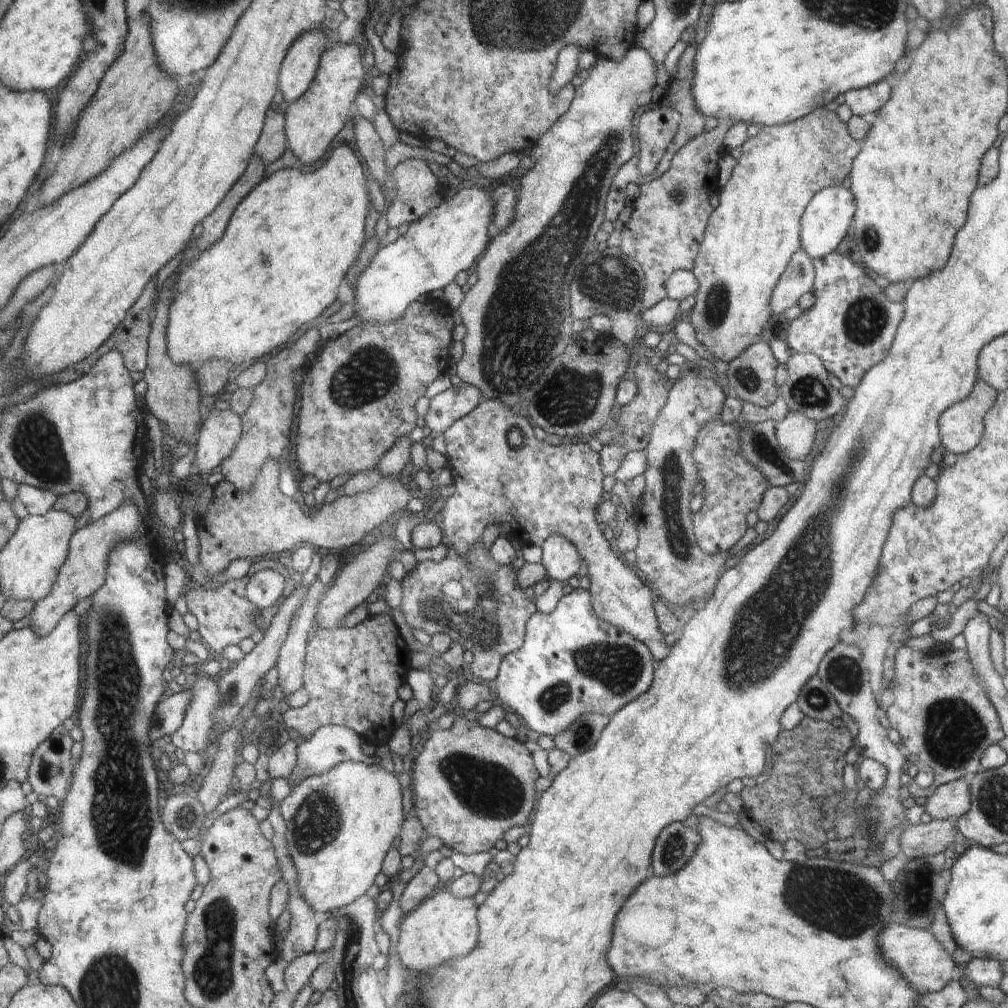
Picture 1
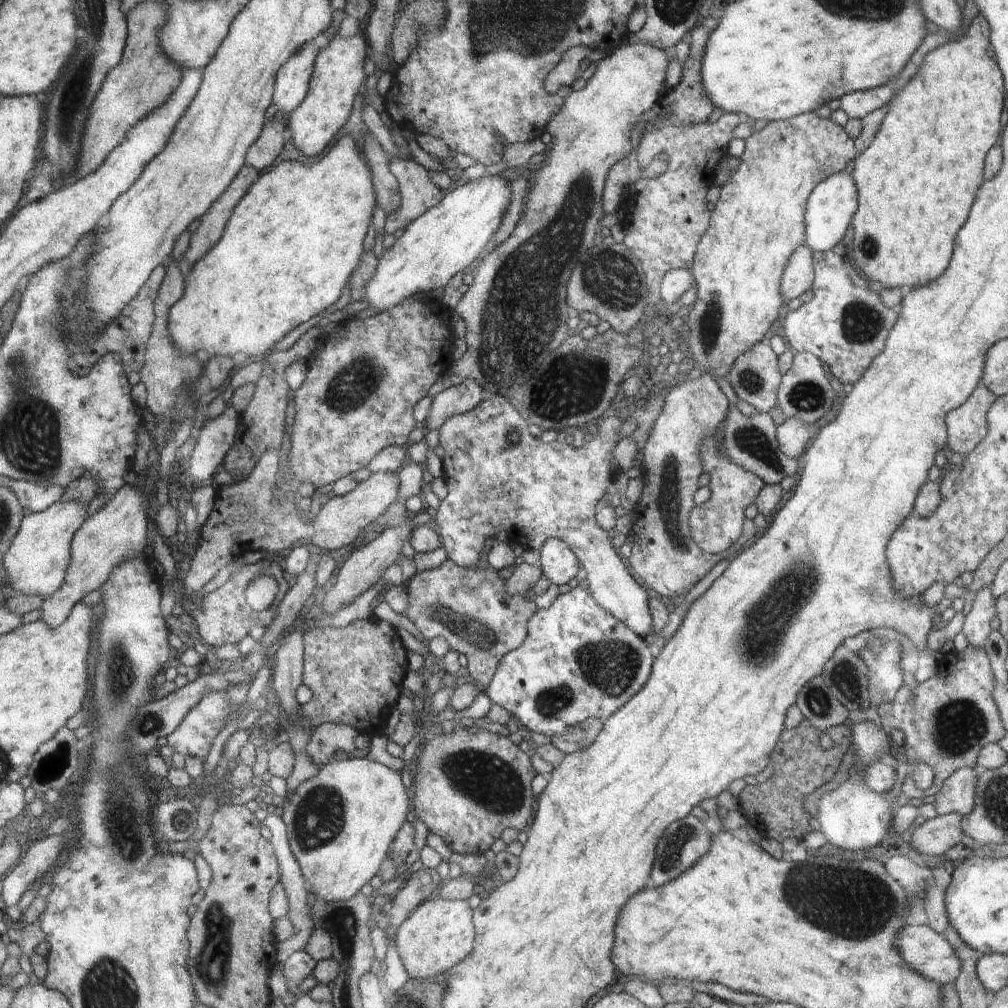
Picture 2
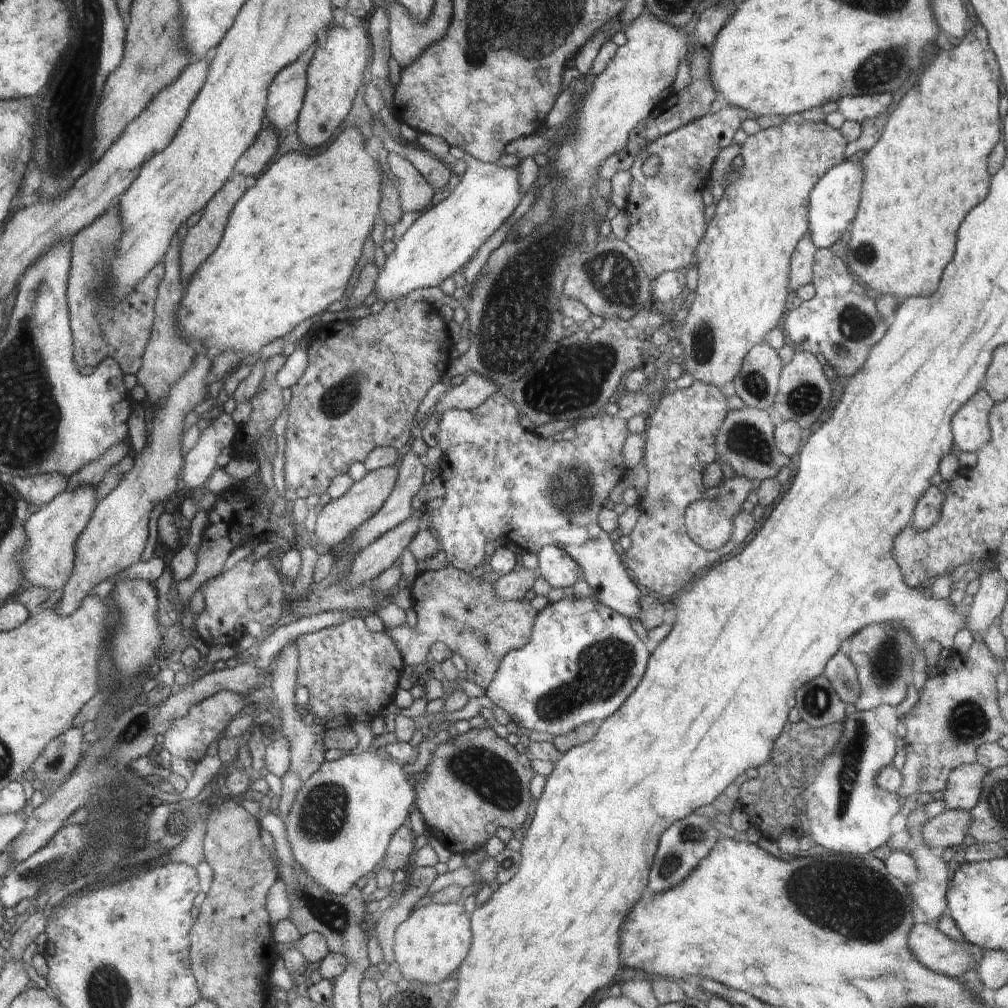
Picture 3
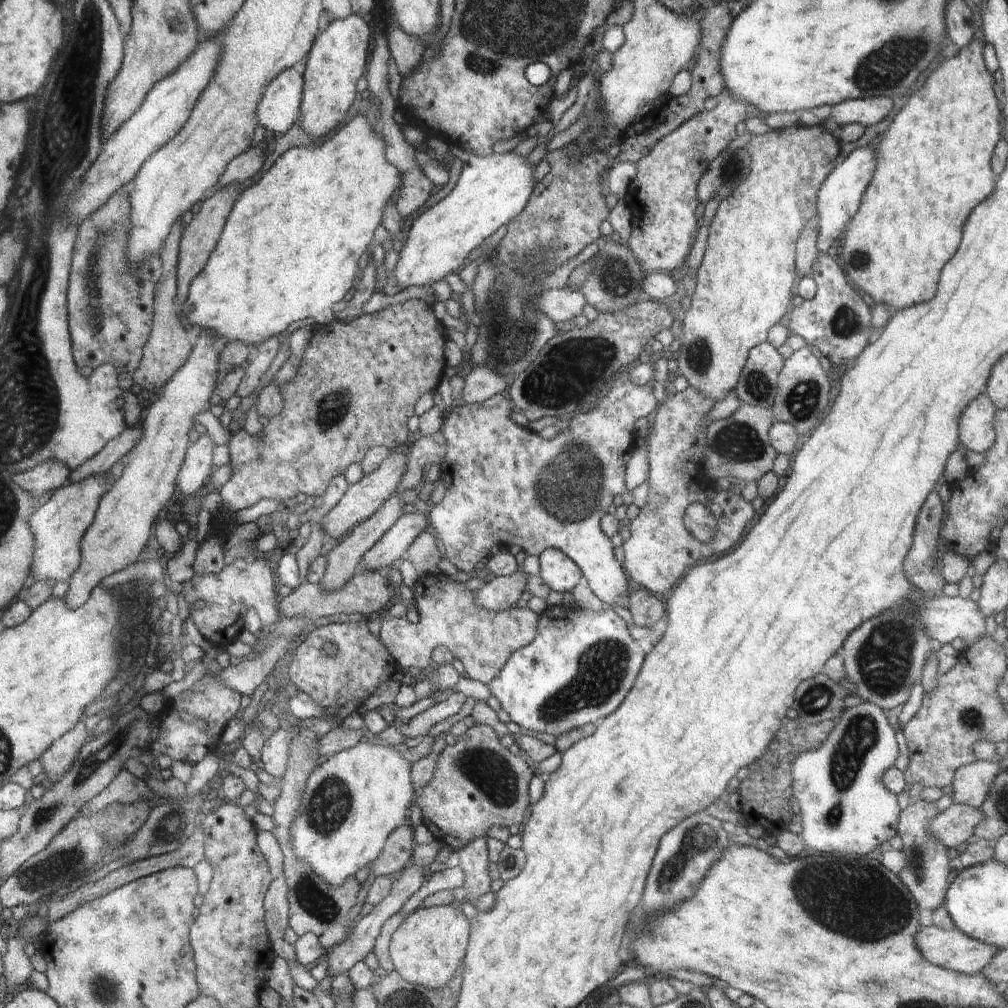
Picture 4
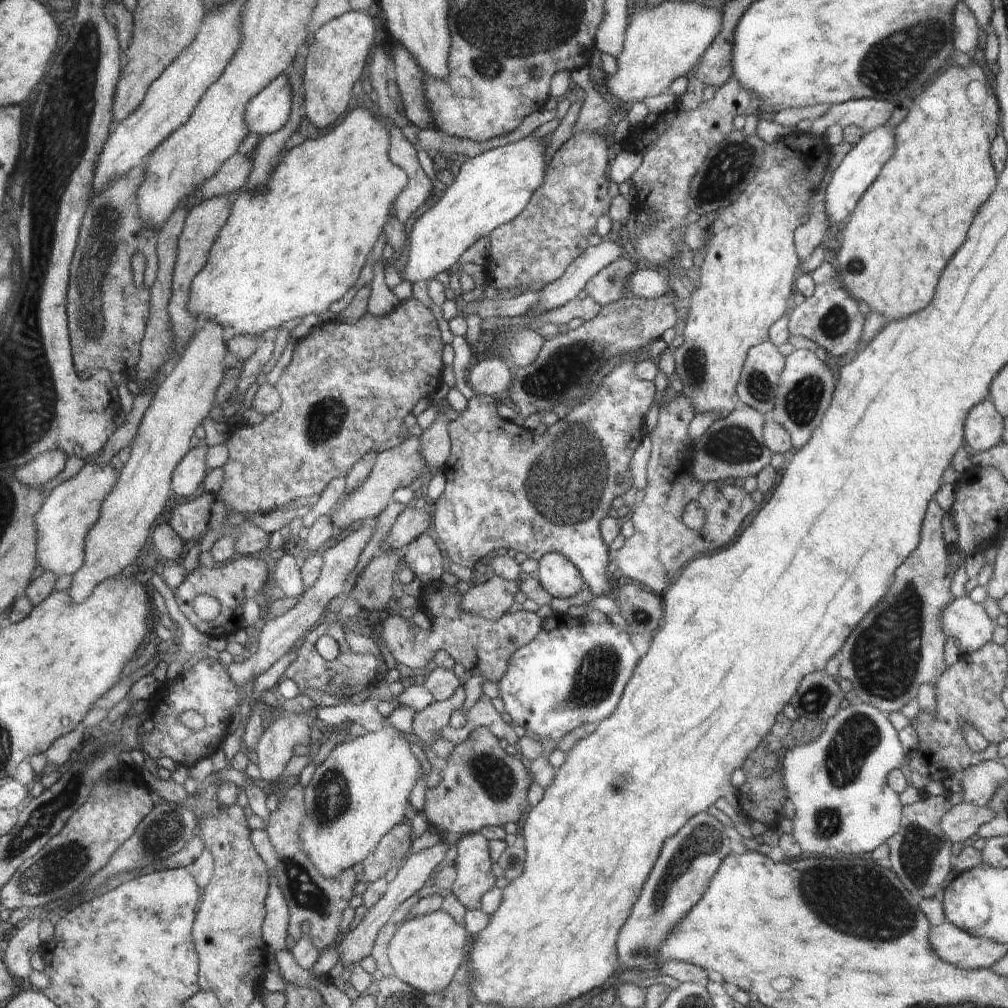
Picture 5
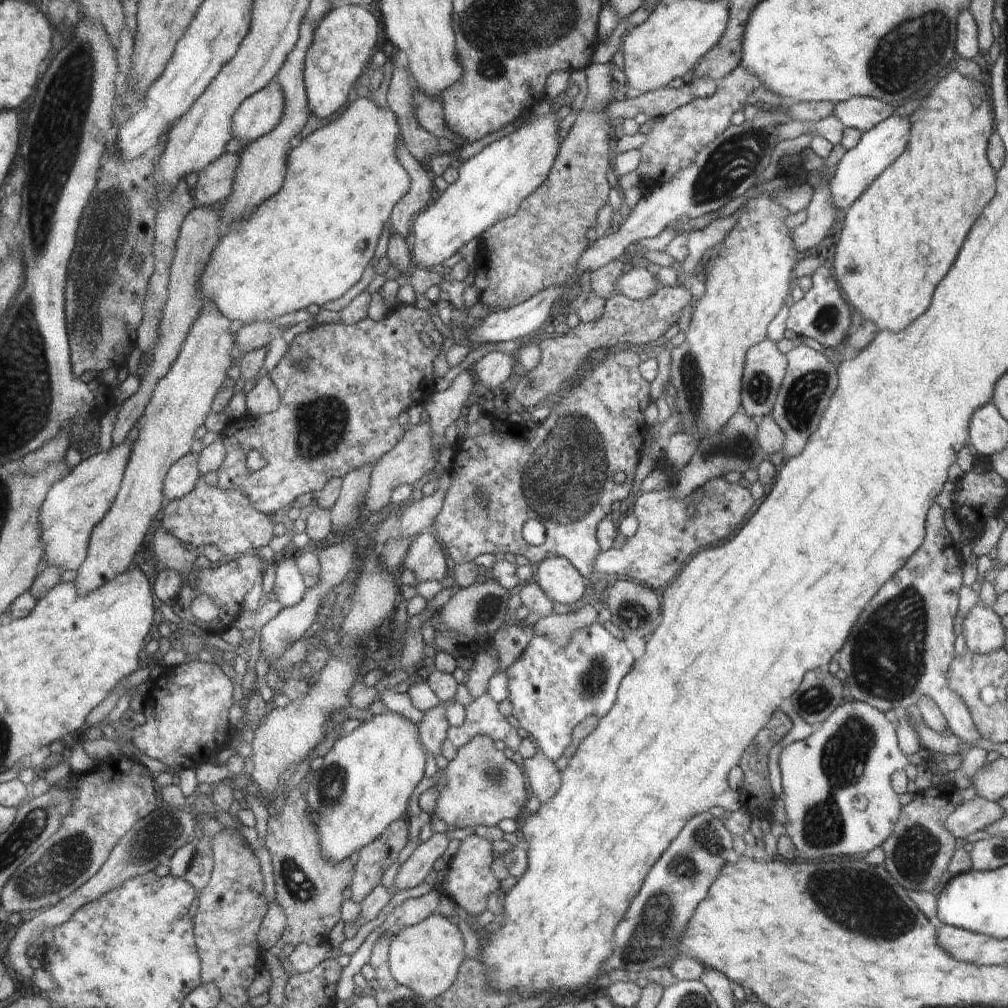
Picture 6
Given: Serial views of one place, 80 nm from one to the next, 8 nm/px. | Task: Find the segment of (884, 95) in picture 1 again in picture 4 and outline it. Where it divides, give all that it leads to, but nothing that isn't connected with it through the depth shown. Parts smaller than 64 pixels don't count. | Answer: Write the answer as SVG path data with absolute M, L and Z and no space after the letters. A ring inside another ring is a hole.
M870 97L865 99L848 99L832 106L831 116L840 125L856 123L876 126L892 110L892 97Z

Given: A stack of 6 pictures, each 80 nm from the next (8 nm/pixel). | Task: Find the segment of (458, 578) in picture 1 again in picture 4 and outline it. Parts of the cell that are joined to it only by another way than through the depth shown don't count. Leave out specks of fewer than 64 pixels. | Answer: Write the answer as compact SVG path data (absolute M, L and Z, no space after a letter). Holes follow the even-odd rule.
M440 571L418 576L412 591L414 600L416 600L415 605L419 612L418 622L411 623L406 617L394 618L386 614L379 634L380 640L386 645L390 654L396 658L396 662L400 664L402 670L421 668L425 673L428 672L428 665L432 662L432 651L436 647L445 646L464 664L465 676L489 685L497 675L497 672L506 664L512 652L530 644L535 637L539 615L532 612L530 608L511 606L496 612L479 609L474 604L470 604L475 600L474 591L468 589L463 582L457 582L450 575Z

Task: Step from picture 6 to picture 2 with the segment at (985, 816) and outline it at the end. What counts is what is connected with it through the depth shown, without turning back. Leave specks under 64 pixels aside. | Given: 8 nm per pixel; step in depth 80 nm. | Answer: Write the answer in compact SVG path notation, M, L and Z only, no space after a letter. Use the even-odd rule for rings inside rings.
M937 815L917 826L905 844L920 854L941 855L953 851L963 836L961 815Z

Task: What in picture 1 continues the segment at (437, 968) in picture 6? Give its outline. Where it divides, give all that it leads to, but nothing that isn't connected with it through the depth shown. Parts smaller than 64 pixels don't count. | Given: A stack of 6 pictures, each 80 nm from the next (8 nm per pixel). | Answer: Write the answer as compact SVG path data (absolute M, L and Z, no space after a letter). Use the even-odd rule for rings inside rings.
M440 888L433 897L404 913L400 921L400 936L396 938L396 956L408 973L426 974L444 966L450 958L462 956L479 944L474 897L457 897Z

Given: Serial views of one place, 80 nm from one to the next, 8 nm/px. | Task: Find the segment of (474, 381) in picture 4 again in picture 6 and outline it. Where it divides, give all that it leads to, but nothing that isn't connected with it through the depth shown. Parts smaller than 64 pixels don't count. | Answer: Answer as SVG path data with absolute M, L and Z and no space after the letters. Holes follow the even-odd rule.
M494 351L471 367L472 375L476 375L482 386L503 393L508 389L507 381L514 374L512 369L516 361L516 355Z

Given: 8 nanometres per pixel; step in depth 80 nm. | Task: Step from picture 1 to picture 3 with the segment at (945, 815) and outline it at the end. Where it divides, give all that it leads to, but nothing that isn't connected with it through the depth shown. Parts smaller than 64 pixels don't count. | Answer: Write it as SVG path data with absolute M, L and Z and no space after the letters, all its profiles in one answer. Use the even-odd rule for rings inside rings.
M972 763L960 765L949 773L944 789L945 808L971 811L978 804L983 778L989 770L981 764Z

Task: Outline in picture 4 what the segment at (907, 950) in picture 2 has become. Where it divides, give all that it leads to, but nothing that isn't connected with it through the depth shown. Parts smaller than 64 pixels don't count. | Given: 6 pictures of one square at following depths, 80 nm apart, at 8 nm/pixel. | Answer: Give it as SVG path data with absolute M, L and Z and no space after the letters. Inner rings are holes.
M936 925L922 926L915 938L922 956L930 964L965 975L980 974L998 950L998 948L988 943L971 939L958 929L943 929Z

